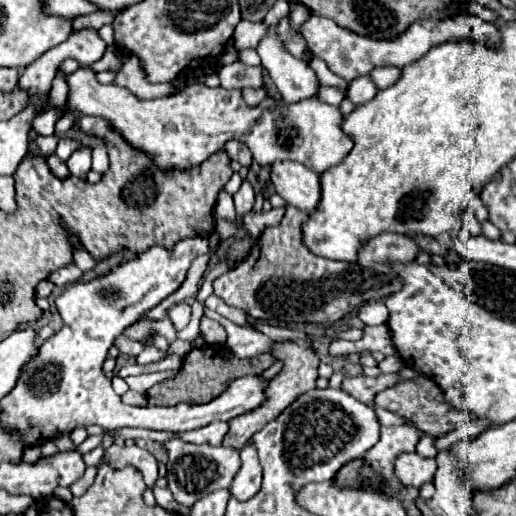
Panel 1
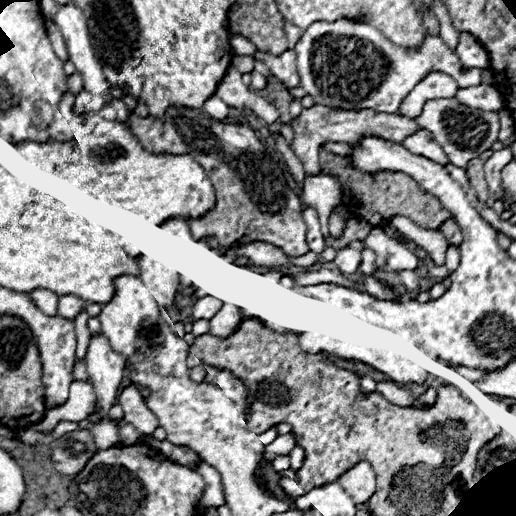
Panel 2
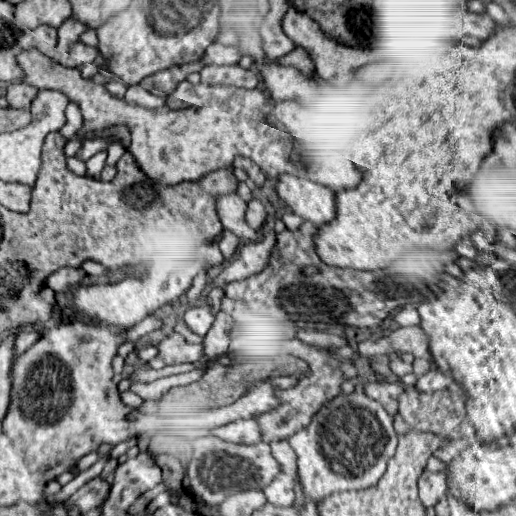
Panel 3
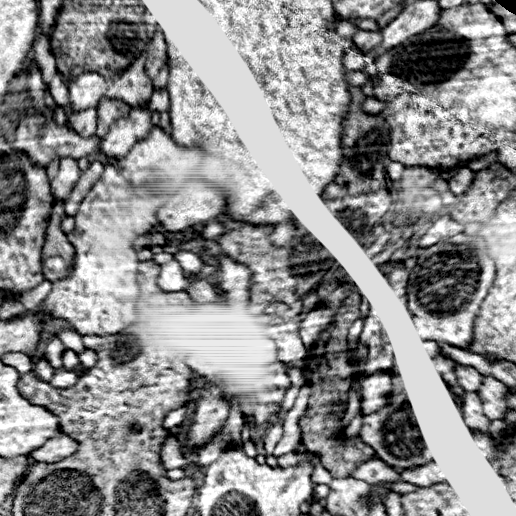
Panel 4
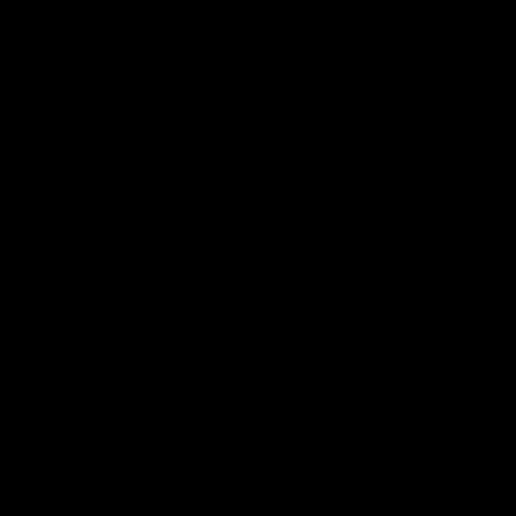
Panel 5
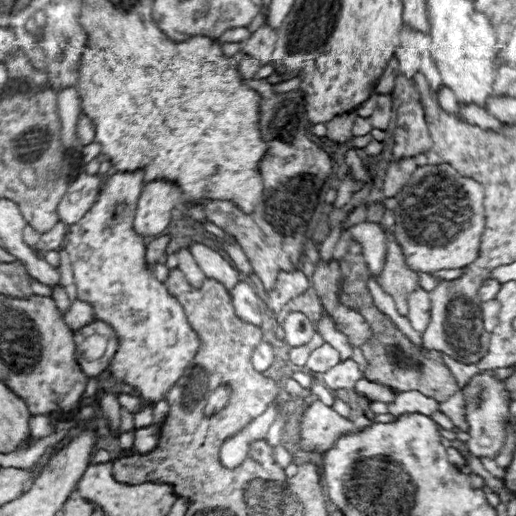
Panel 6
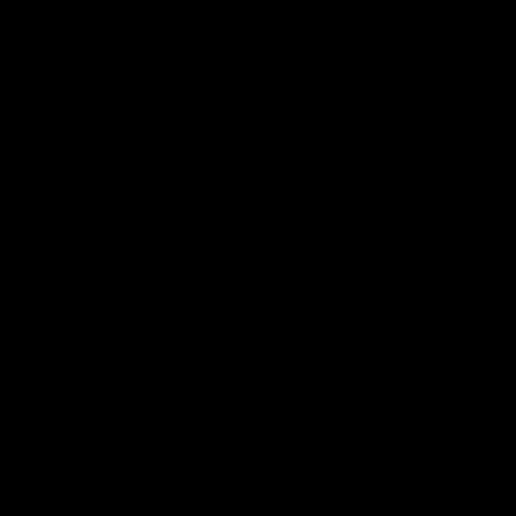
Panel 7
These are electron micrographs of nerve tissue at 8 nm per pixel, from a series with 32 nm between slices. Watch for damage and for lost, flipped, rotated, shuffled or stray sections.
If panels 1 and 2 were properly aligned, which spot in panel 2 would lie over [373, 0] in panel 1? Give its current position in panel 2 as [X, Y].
[0, 359]

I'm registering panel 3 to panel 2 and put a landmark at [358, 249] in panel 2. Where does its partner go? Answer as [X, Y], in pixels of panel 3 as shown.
[199, 336]

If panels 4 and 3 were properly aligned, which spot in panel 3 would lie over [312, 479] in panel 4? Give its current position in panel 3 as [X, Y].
[133, 435]

